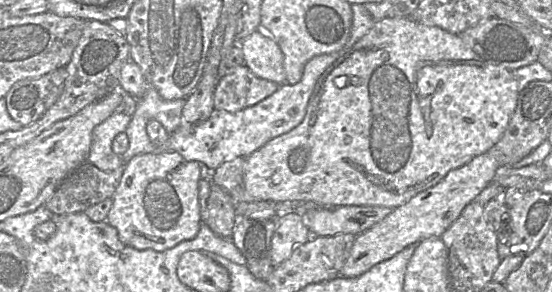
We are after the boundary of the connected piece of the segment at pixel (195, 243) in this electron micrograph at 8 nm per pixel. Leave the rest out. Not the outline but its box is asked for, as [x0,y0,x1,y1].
[184,224,246,266]

